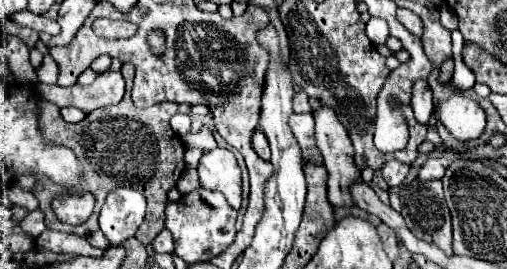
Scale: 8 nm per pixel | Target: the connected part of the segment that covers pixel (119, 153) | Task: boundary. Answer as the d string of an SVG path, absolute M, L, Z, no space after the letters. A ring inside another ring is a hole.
M123 63L120 72L126 80L124 98L114 106L98 108L92 114L86 114L86 118L78 124L66 124L62 120L56 104L38 100L38 108L42 112L42 134L46 136L46 140L50 140L50 144L64 144L64 146L74 148L74 154L78 156L78 162L82 164L82 170L85 172L85 177L88 178L88 186L94 188L94 196L96 196L94 214L80 226L62 224L56 218L56 214L50 212L52 210L50 202L54 196L64 195L65 188L46 180L44 176L36 176L32 194L40 202L40 210L46 216L48 230L62 230L62 232L70 232L70 234L78 234L78 236L88 236L98 230L98 214L100 214L100 208L110 190L114 190L118 186L138 188L148 200L148 210L146 210L144 224L140 226L140 232L136 234L136 238L144 246L148 246L156 238L156 234L164 228L162 212L164 212L164 204L166 204L166 194L172 186L176 186L176 180L186 170L186 164L184 164L186 148L184 148L182 138L176 136L170 128L170 118L178 112L178 104L162 102L152 108L136 108L130 98L132 80L134 80L134 65Z

